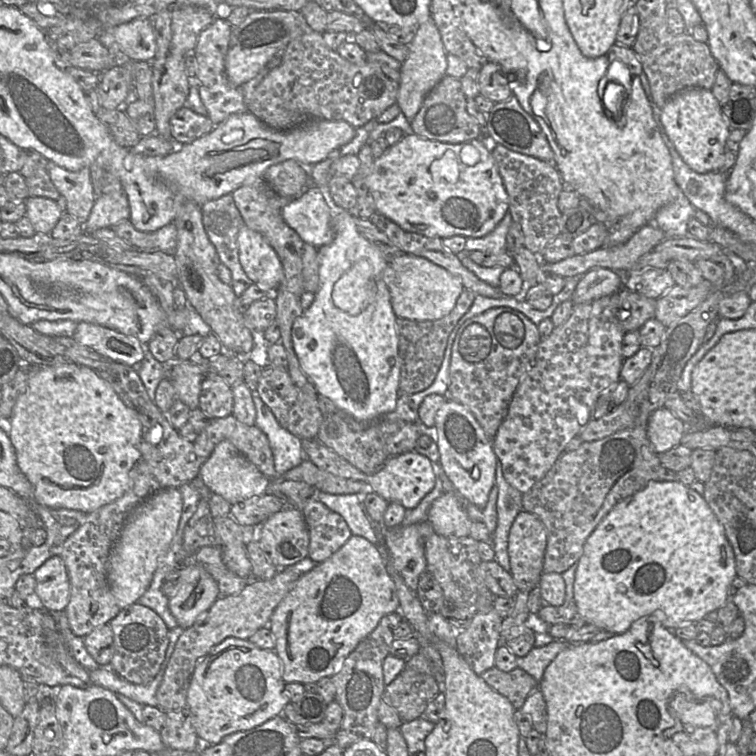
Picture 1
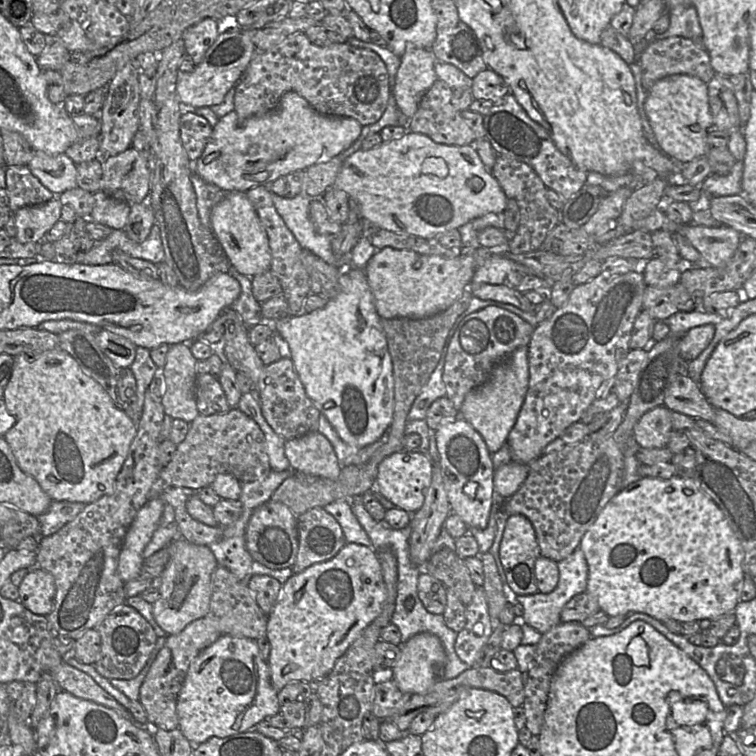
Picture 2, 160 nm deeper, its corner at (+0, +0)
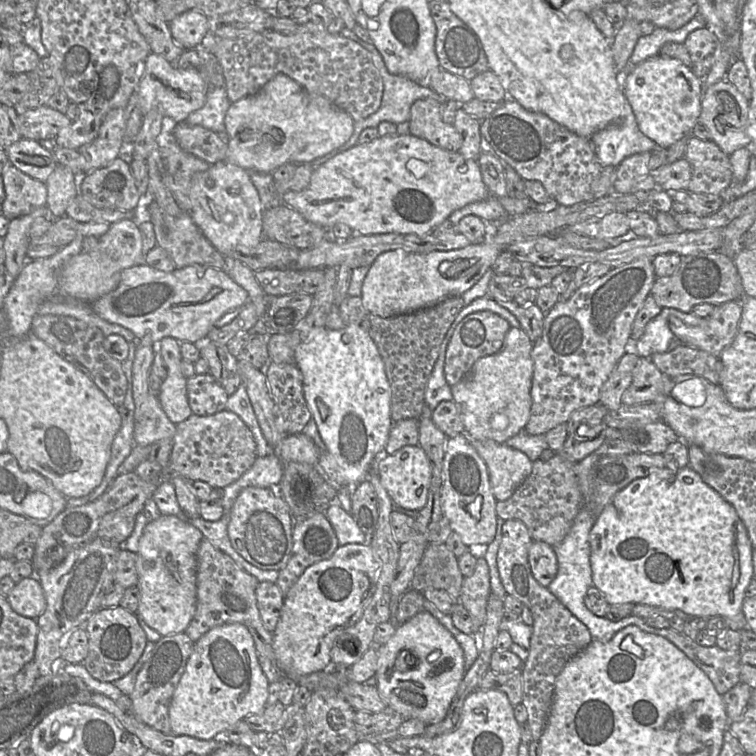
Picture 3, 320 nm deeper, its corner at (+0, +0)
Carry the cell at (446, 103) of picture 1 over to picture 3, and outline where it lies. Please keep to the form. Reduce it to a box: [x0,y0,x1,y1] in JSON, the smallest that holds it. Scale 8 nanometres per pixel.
[410,99,462,152]

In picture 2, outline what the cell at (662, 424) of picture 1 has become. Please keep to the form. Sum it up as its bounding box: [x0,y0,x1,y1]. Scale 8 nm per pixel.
[634,406,673,448]

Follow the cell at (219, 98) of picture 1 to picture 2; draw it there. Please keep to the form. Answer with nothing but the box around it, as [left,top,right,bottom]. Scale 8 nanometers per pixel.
[182,18,219,66]

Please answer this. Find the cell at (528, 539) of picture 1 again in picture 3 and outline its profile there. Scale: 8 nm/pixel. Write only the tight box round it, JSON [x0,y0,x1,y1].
[497,519,593,741]

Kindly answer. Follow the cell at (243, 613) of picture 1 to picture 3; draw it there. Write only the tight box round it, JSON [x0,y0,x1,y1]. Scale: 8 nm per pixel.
[132,632,193,734]

